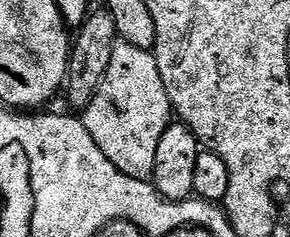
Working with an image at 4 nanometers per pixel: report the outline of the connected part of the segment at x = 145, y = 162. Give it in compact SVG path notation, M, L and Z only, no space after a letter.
M114 41L110 66L97 94L83 111L83 121L91 140L121 174L148 179L155 168L155 148L174 117L173 106L163 88L157 59L148 50Z

